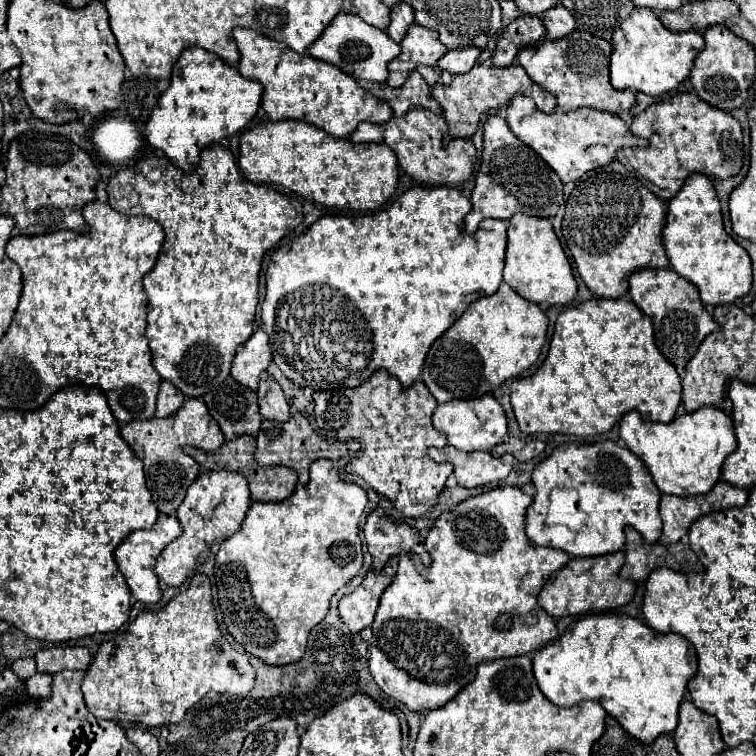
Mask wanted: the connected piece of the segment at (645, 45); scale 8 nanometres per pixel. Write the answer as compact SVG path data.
M633 9L633 17L621 23L621 29L613 35L613 55L611 55L611 85L615 89L631 89L635 93L645 93L651 97L665 95L685 81L695 65L697 55L705 47L703 35L695 31L671 33L659 21L657 13L651 9Z

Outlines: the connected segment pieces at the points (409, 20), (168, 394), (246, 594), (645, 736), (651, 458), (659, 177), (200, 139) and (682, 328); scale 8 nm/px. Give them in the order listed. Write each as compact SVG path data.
M401 3L401 5L395 5L391 9L391 23L389 23L389 29L387 29L387 35L395 41L395 43L401 43L407 29L415 23L413 19L413 7L407 5L407 3Z
M161 381L155 417L169 417L183 405L183 401L185 401L185 395L175 385L171 385L169 381Z
M329 459L313 461L309 475L309 483L305 487L297 485L295 493L285 501L255 501L241 529L225 539L217 551L215 581L227 631L247 653L269 665L285 665L303 657L307 637L311 629L325 619L331 597L345 587L363 565L359 519L367 505L367 493L353 483L341 481Z
M599 613L575 621L559 641L539 649L533 657L533 673L543 695L557 707L573 707L587 699L599 701L603 709L631 733L631 737L651 745L659 735L675 731L687 683L697 673L697 653L693 645L677 633L657 633L629 615Z
M703 407L695 413L675 417L669 425L643 421L637 411L629 411L621 423L621 439L651 471L655 485L667 495L705 495L721 479L721 465L737 449L733 421L717 407Z
M679 93L647 107L633 117L631 133L635 137L645 137L649 145L641 149L621 149L617 159L629 171L643 175L647 181L663 189L663 201L673 199L685 179L693 173L713 179L729 179L735 177L743 165L743 135L739 121L731 113L705 105L705 101L693 93Z
M189 47L173 67L171 85L153 109L145 125L145 137L155 149L165 151L175 167L193 173L199 165L201 151L209 143L235 135L255 117L261 95L261 83L245 79L237 67L227 65L215 53L201 47Z
M671 267L667 269L643 269L629 277L629 293L631 301L651 317L653 329L655 329L655 345L663 353L663 357L675 365L679 375L683 377L685 365L689 359L697 353L701 341L717 331L715 319L705 309L705 305L699 299L699 289L679 277Z

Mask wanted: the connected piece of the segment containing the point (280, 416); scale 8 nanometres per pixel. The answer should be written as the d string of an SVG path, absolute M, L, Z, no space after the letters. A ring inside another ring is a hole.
M263 377L259 381L259 389L257 389L257 397L259 397L259 409L261 415L265 419L273 419L273 421L287 421L291 417L289 413L289 403L283 395L281 385L273 379L273 377Z

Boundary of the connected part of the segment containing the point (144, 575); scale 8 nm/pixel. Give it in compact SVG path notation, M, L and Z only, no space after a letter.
M159 513L157 523L155 523L151 529L133 531L133 533L123 541L123 545L117 547L117 551L115 551L115 561L117 561L119 569L121 569L121 573L125 575L125 581L127 581L127 585L129 585L129 589L131 589L131 595L133 595L137 601L147 603L147 605L159 603L159 599L161 599L161 589L159 589L159 579L157 579L153 567L155 567L155 561L157 561L159 553L161 553L171 541L175 541L181 533L183 533L183 527L181 527L181 523L179 523L177 517Z

